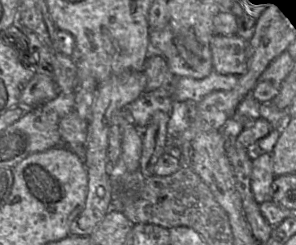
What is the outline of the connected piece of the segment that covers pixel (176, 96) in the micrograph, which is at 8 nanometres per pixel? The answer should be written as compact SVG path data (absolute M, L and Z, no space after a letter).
M214 70L203 79L191 77L175 78L172 101L199 103L206 95L214 91L228 91L235 87L236 75L221 75Z

